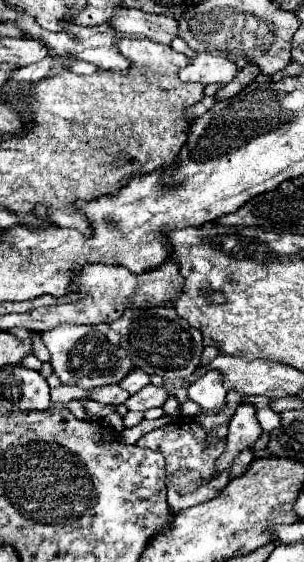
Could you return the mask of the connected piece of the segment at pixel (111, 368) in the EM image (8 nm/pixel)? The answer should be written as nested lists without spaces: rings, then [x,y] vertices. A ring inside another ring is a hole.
[[[58,325],[58,329],[42,333],[42,341],[50,351],[52,369],[60,377],[62,385],[76,385],[82,389],[94,389],[102,385],[120,383],[136,365],[128,357],[128,351],[120,347],[120,335],[110,325]]]

